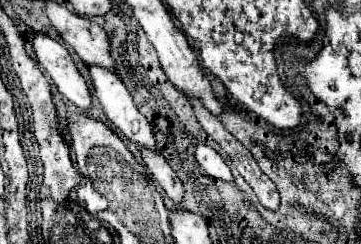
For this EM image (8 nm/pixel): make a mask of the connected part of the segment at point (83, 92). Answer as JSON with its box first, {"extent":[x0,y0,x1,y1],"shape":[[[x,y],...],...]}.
{"extent":[33,34,91,110],"shape":[[[47,34],[33,36],[33,50],[37,54],[39,66],[55,82],[57,90],[81,110],[91,108],[91,92],[85,78],[79,74],[71,54],[63,44]]]}

